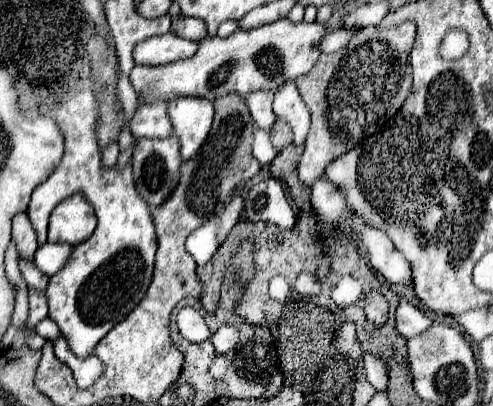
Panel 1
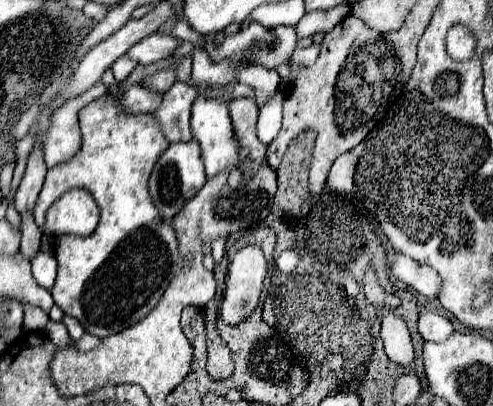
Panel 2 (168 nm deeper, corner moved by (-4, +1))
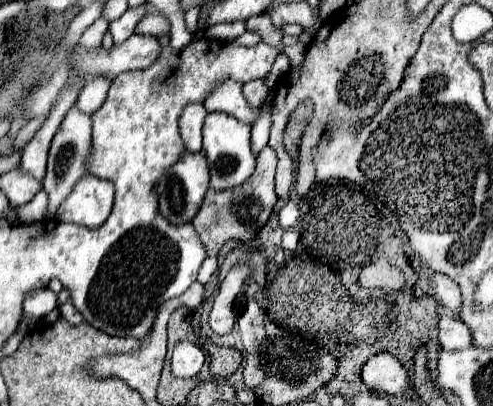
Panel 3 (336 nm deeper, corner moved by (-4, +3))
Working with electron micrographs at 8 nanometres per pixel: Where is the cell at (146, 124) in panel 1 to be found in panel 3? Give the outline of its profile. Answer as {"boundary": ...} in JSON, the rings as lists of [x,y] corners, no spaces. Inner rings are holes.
{"boundary":[[[192,103],[184,109],[182,117],[180,117],[180,135],[188,147],[188,151],[198,153],[202,151],[202,123],[204,117],[208,113],[204,113],[204,105],[202,103]]]}

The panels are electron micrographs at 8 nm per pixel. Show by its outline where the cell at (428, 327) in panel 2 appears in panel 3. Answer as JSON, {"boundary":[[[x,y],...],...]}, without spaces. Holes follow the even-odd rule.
{"boundary":[[[450,315],[440,317],[438,339],[444,349],[466,349],[472,345],[472,333],[468,325],[462,319]]]}

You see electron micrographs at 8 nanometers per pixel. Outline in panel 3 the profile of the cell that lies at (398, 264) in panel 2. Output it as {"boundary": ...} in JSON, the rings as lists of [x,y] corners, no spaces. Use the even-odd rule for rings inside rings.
{"boundary":[[[432,275],[432,283],[436,287],[436,299],[446,307],[450,309],[452,313],[460,313],[462,309],[462,291],[460,287],[448,277],[448,275]]]}

